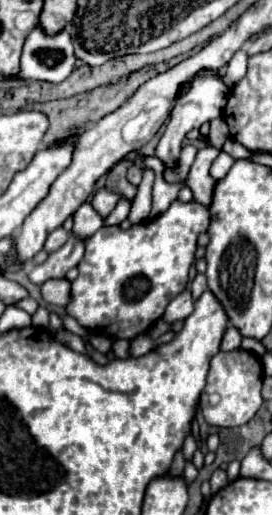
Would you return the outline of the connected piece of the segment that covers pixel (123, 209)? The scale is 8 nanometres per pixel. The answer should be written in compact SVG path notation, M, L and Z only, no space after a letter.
M121 198L121 200L119 200L119 204L115 206L115 210L107 216L105 226L117 226L117 224L121 224L121 222L127 218L129 208L131 208L131 204L129 204L125 198Z

